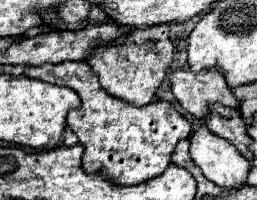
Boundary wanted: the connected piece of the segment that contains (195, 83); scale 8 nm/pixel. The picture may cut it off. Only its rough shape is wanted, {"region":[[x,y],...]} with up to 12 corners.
{"region":[[214,70],[172,74],[172,94],[184,110],[206,118],[214,102],[238,100]]}

